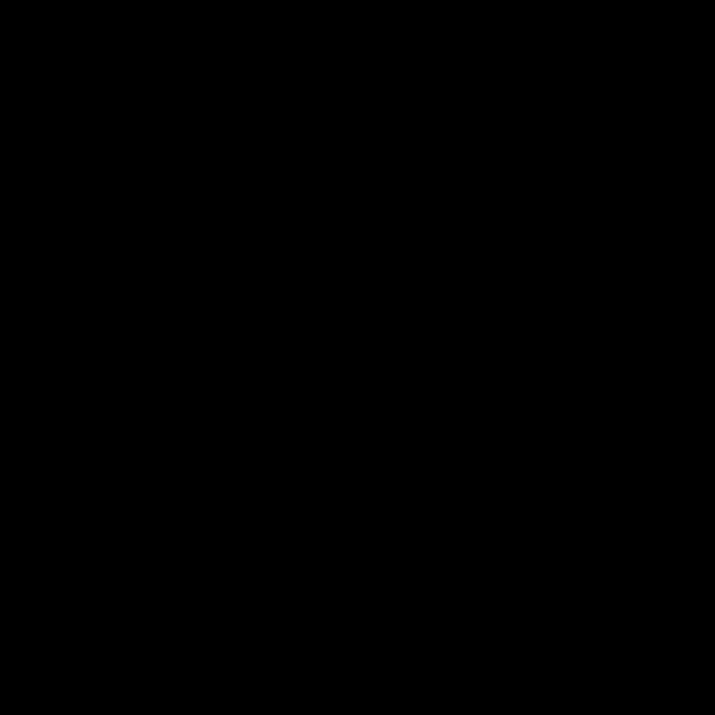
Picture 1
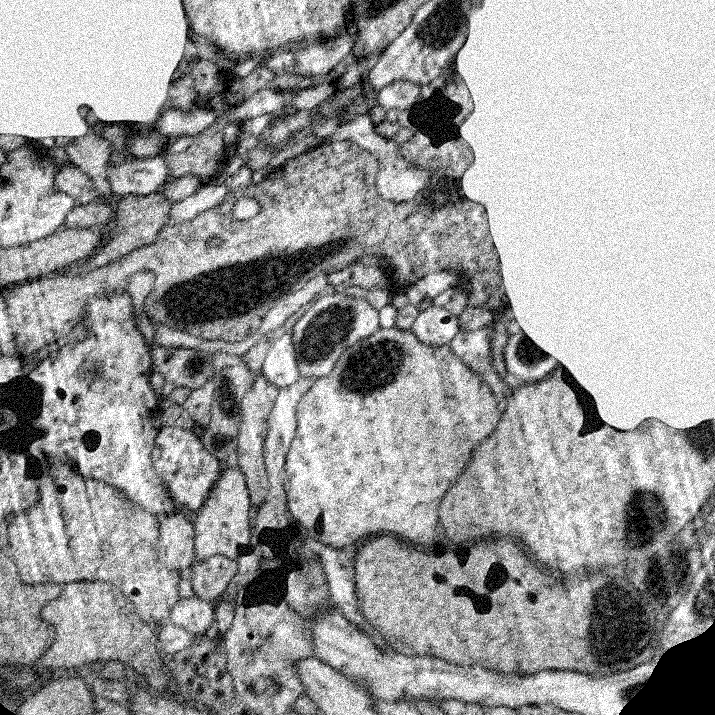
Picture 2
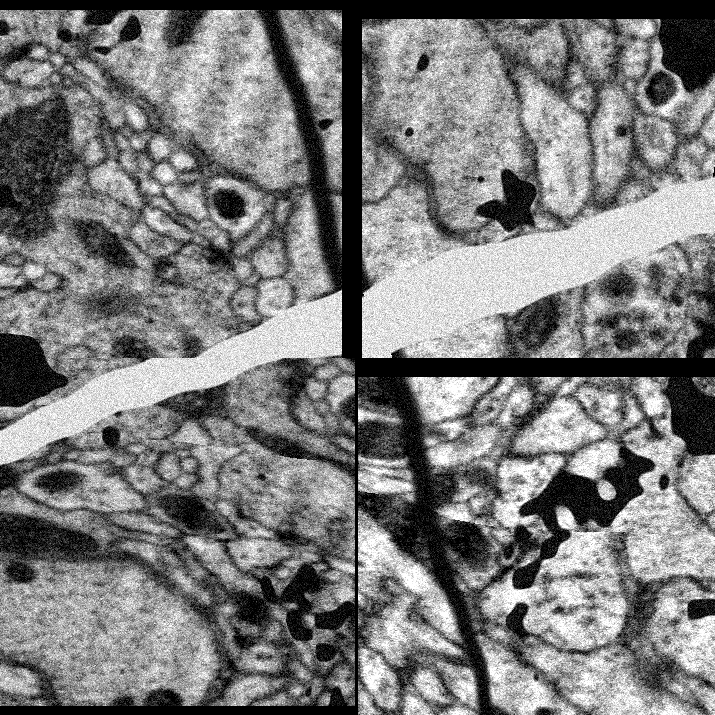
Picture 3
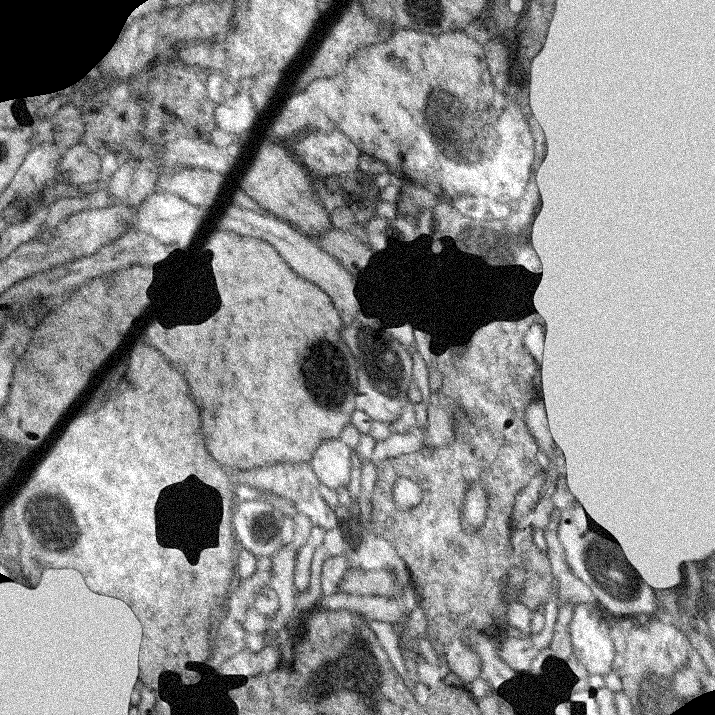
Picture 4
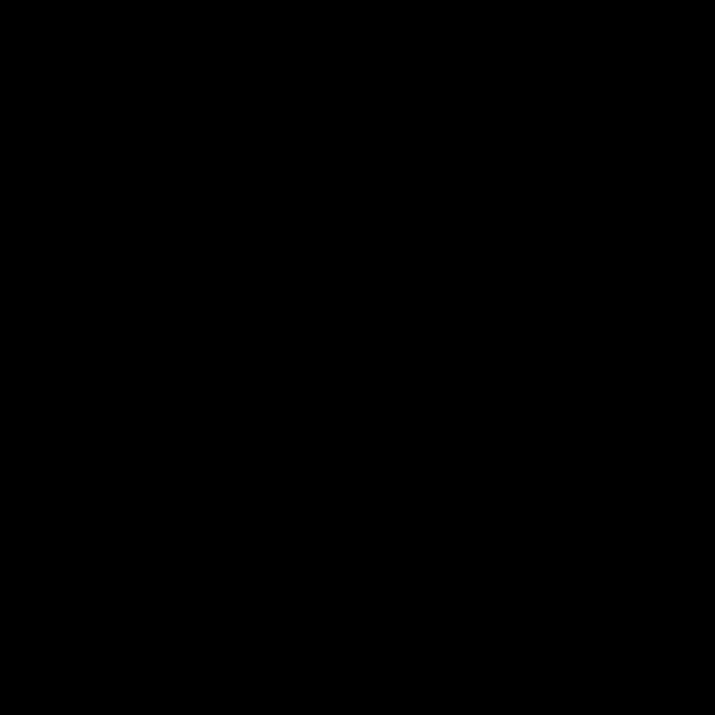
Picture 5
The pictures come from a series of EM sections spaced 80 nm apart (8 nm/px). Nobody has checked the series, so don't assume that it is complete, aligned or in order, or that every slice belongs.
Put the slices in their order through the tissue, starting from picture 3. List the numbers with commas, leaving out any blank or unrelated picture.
3, 2, 4

